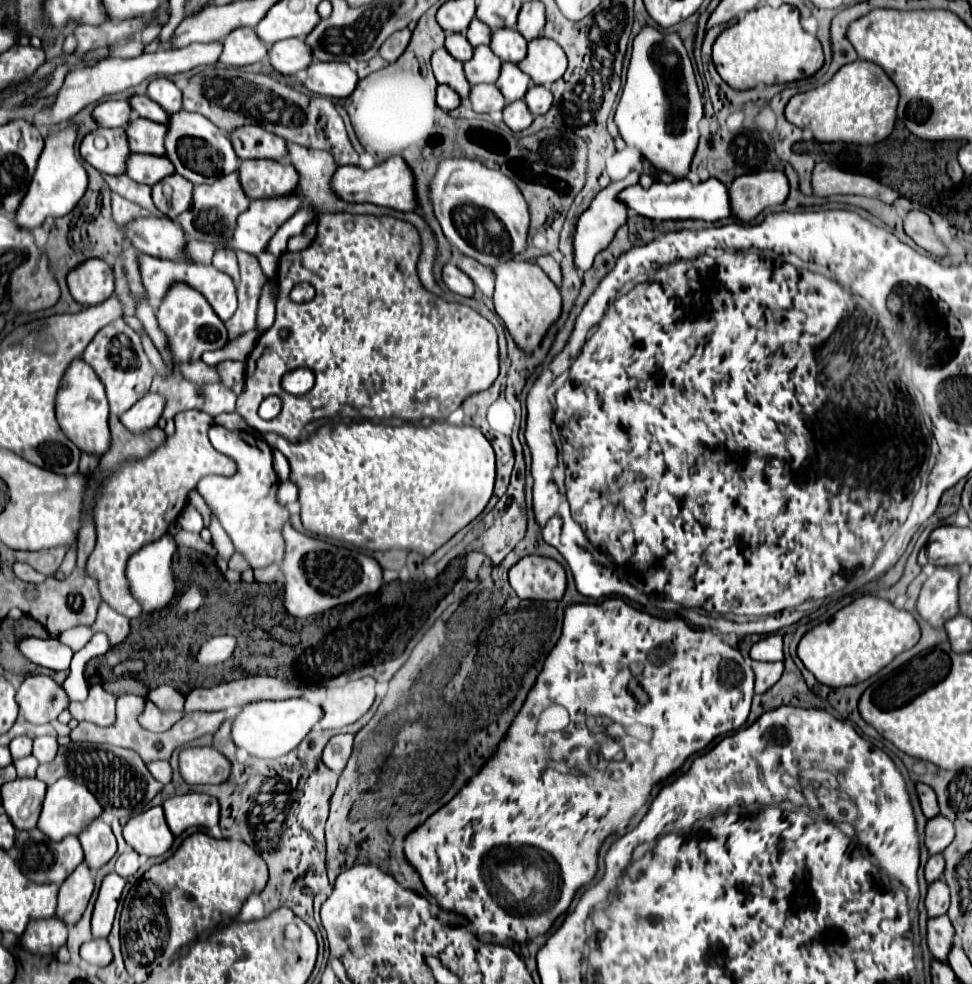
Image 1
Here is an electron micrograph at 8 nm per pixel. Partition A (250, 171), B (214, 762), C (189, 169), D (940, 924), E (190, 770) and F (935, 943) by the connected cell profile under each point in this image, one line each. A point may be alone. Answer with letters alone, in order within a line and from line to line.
A
B E
C
D F

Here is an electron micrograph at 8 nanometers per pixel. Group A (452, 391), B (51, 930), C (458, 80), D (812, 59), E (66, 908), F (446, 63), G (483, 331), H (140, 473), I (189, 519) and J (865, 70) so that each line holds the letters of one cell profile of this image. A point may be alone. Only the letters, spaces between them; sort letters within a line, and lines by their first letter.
A G
B
C F
D
E
H
I
J

